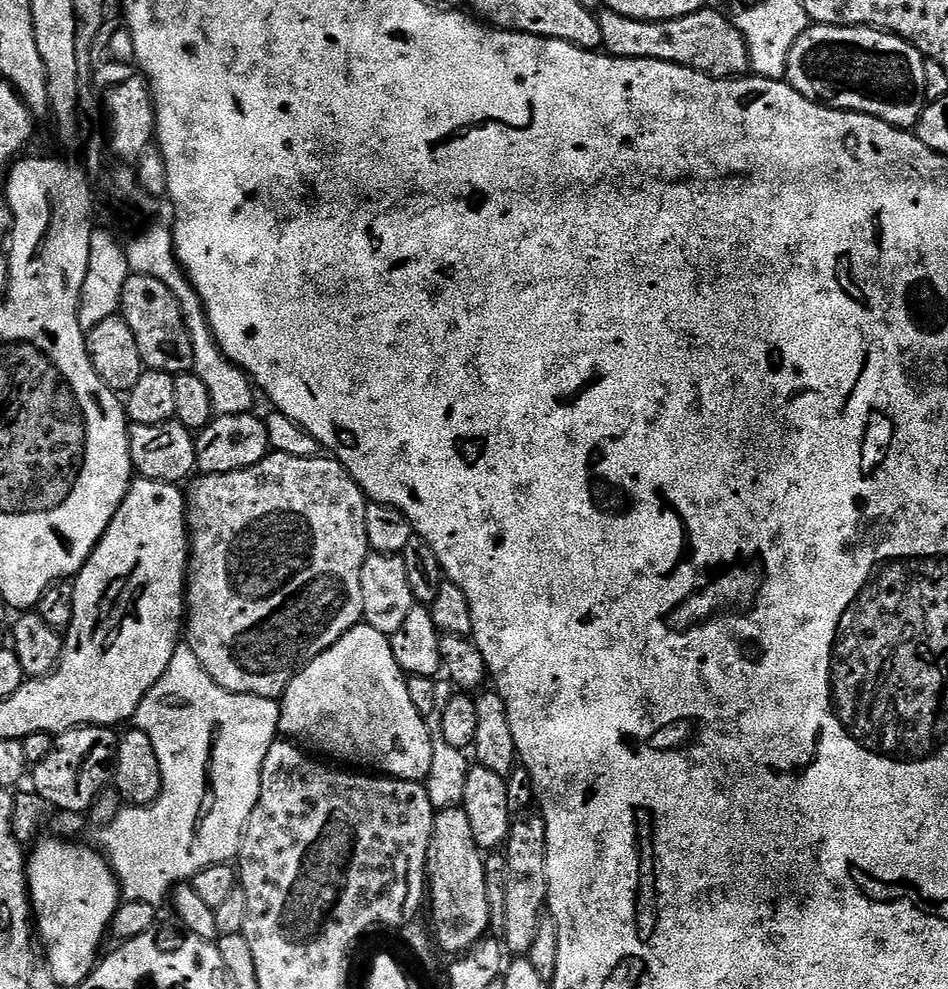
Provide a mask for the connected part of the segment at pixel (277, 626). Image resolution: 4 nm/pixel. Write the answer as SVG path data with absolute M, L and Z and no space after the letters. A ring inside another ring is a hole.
M272 452L262 462L258 462L249 468L239 468L226 474L210 474L209 476L200 474L191 481L191 484L192 489L187 489L186 492L186 523L190 533L188 575L186 577L186 643L188 648L194 654L198 654L198 662L202 662L206 674L210 674L210 678L214 678L214 682L218 682L218 686L238 694L250 694L251 696L261 696L262 698L279 701L283 697L284 691L288 689L288 684L296 677L296 673L300 669L304 668L316 656L321 656L331 644L341 640L350 629L355 628L357 624L361 623L364 615L364 607L362 606L362 566L370 555L368 539L366 538L366 510L368 509L369 501L366 499L364 491L358 487L352 475L344 469L340 461L335 458L325 458L323 455L311 456L310 458L294 458L281 452Z

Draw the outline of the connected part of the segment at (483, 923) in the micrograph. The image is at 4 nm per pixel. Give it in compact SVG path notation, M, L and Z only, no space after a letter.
M463 807L439 809L432 827L432 841L428 851L426 892L430 897L430 904L432 900L430 928L441 953L463 954L471 952L489 935L488 923L492 920L492 904L488 901L488 876L484 873L484 860L480 856L483 856L482 850L474 842L474 830L470 830L470 818L466 818Z

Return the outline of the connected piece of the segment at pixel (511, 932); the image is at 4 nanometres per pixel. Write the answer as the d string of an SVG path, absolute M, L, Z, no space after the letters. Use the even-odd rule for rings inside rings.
M524 814L520 820L519 818L513 819L512 829L508 835L506 841L506 849L508 848L508 881L504 884L504 936L502 935L502 944L509 953L515 954L517 957L527 957L529 950L534 946L534 938L538 934L538 926L540 921L546 912L546 905L548 902L548 879L546 878L546 826L544 825L544 818L539 814L533 814L533 816L526 816L530 814Z

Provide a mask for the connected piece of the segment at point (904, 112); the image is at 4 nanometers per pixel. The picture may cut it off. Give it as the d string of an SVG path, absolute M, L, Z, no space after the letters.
M812 24L790 50L786 80L798 94L826 108L861 112L895 128L912 130L926 103L925 59L913 44L887 30Z

